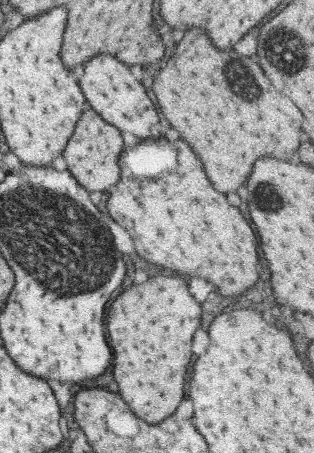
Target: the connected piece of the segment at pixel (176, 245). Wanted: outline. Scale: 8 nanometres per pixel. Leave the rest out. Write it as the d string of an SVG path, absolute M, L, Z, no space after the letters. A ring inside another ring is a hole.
M144 140L134 148L123 147L119 167L122 178L116 184L116 192L112 190L110 198L106 198L108 210L112 218L130 234L140 256L154 262L156 266L210 280L212 284L216 284L222 296L230 298L248 292L258 282L258 242L252 226L246 222L242 212L228 202L224 194L212 188L210 180L204 174L200 158L186 142Z

